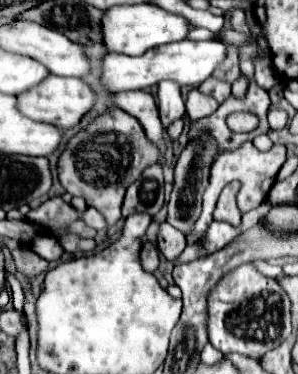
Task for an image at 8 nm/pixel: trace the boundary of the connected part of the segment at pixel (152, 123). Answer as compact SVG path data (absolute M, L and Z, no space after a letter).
M145 90L119 92L119 94L111 96L111 102L115 106L119 106L121 110L125 110L127 114L135 116L141 122L147 138L153 140L159 146L161 154L165 154L165 144L163 144L165 128L163 128L163 124L159 120L159 110L157 110L155 98L149 92L145 92Z

